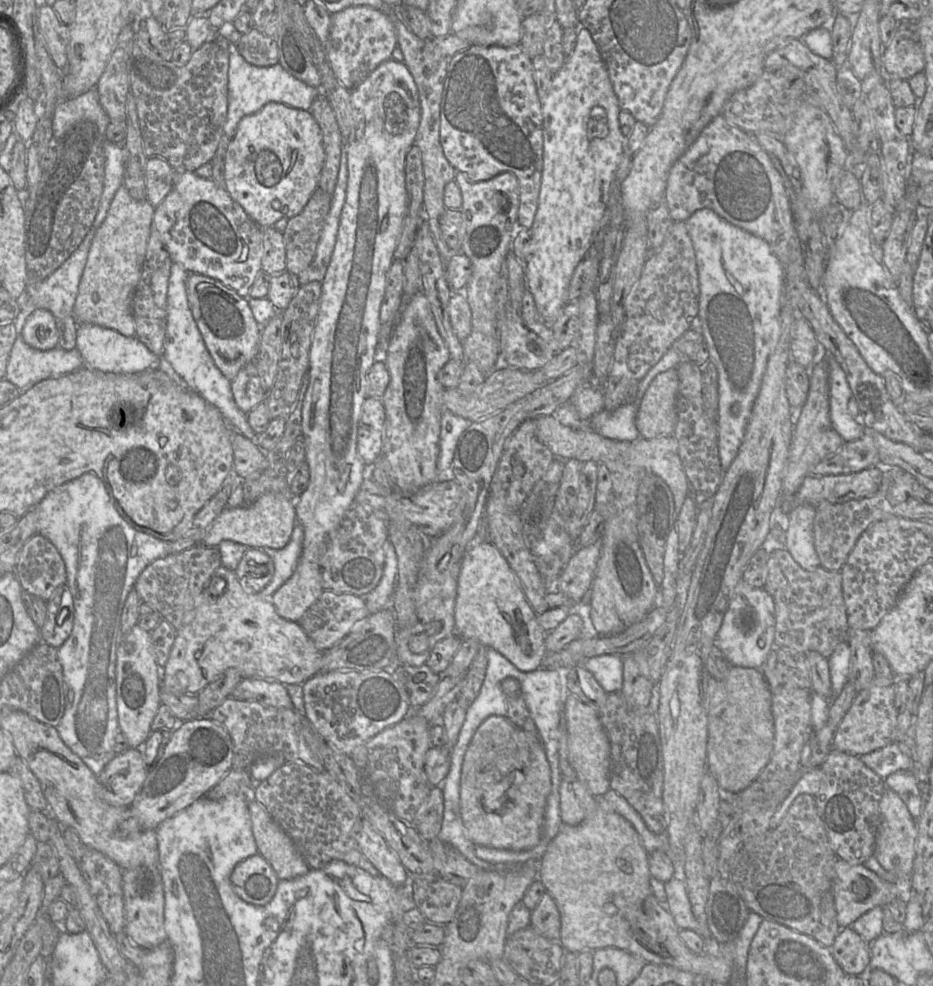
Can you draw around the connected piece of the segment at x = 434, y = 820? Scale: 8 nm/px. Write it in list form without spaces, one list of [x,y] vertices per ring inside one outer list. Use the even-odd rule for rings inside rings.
[[[440,786],[432,787],[417,810],[412,827],[427,841],[437,837],[443,821],[444,801]]]

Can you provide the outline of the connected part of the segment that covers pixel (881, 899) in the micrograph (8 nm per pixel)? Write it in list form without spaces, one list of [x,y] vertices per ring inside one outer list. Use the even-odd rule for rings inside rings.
[[[839,859],[835,865],[833,895],[837,922],[842,929],[849,927],[868,910],[876,906],[883,907],[892,899],[899,898],[899,888],[895,883],[881,879],[864,865],[850,864]]]

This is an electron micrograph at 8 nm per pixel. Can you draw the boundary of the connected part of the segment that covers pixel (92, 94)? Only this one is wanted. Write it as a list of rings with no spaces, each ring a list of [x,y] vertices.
[[[95,88],[77,97],[62,99],[58,102],[53,116],[53,139],[64,137],[76,125],[83,122],[93,123],[101,136],[111,123],[100,104]]]

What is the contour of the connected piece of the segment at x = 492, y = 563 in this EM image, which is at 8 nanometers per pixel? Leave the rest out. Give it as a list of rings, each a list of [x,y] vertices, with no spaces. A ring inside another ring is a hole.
[[[475,540],[460,562],[455,600],[455,634],[474,639],[491,648],[523,672],[542,666],[546,655],[546,632],[539,625],[536,612],[526,599],[506,559],[491,541]]]

